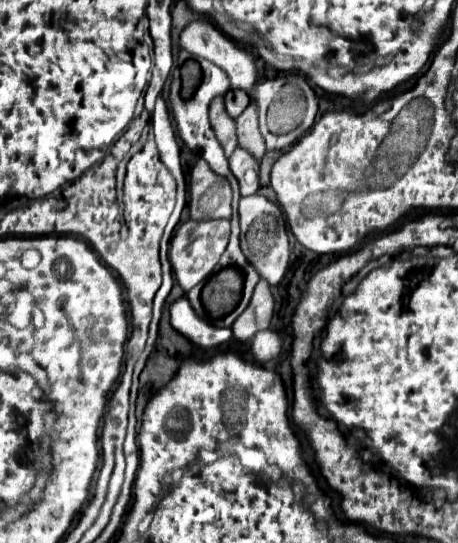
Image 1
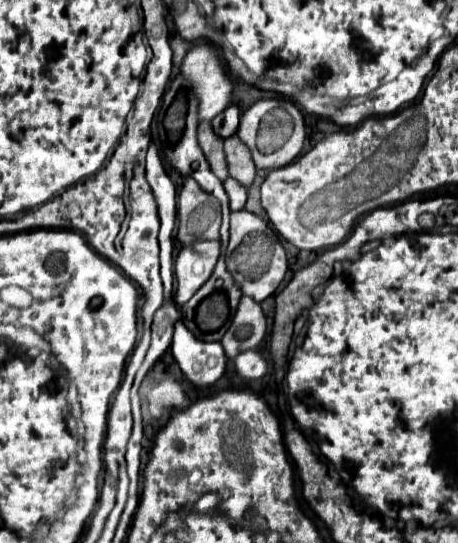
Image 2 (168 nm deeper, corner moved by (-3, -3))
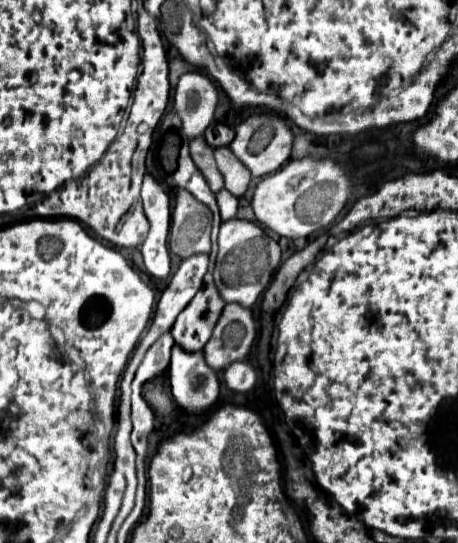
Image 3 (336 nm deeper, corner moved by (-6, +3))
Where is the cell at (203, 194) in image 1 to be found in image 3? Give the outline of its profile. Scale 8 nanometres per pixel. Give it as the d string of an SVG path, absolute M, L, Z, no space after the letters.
M178 190L168 238L170 250L180 258L210 252L210 232L212 210L198 202L190 192Z

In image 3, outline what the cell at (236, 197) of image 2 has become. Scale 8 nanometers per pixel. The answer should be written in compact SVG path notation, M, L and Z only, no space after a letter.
M222 188L218 192L218 206L220 206L220 216L222 220L230 220L236 216L238 210L238 198L234 194L230 194L226 188Z

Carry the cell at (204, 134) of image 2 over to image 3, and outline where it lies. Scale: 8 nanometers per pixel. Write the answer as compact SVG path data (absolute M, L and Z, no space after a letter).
M204 136L194 138L190 142L190 156L196 162L196 166L202 170L202 174L206 176L212 192L220 192L224 188L224 178L220 176L220 170L216 168L216 160L214 160L214 148L206 142Z

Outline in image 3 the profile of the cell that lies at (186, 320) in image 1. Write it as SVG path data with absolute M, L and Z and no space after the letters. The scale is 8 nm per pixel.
M178 344L172 348L168 382L174 402L190 414L206 412L220 394L218 374L206 364L204 352L186 352Z

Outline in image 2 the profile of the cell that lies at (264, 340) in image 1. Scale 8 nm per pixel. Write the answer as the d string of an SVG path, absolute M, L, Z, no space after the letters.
M247 350L235 358L235 372L245 380L257 380L267 372L267 362L257 350Z

